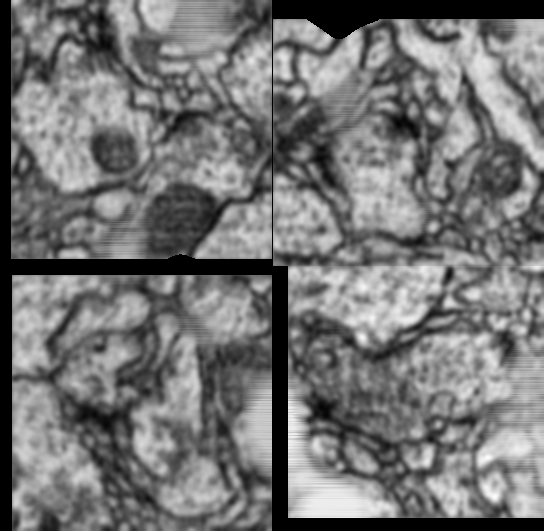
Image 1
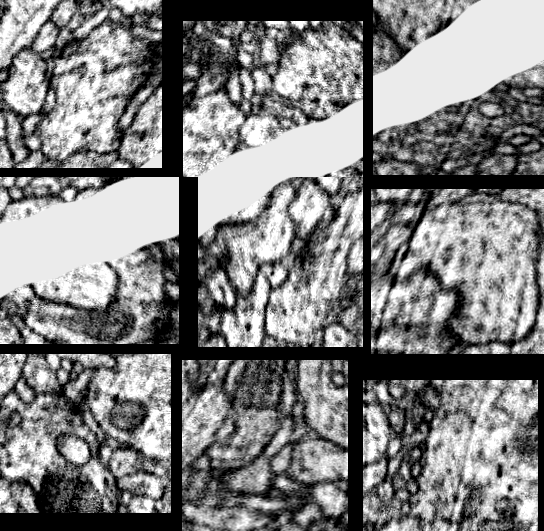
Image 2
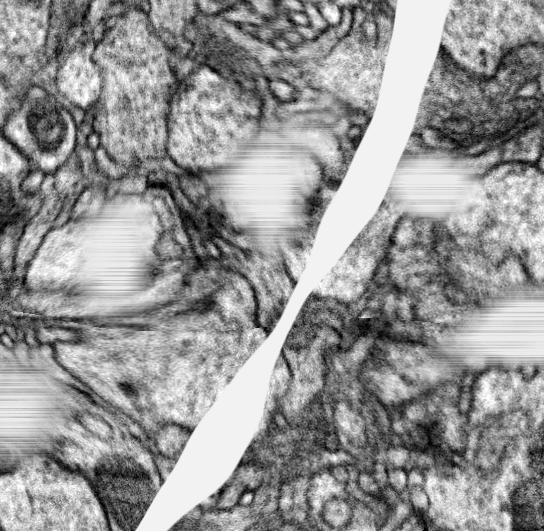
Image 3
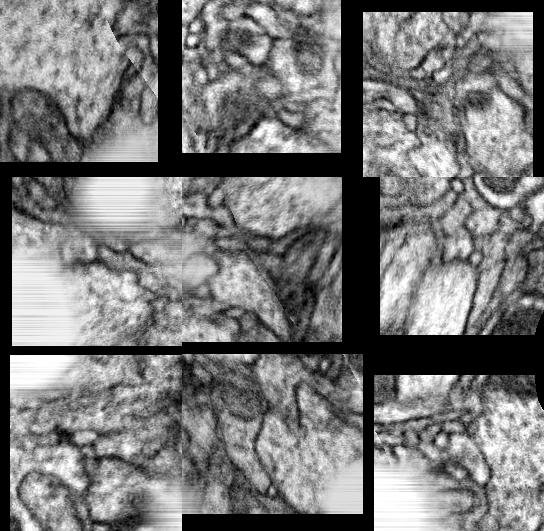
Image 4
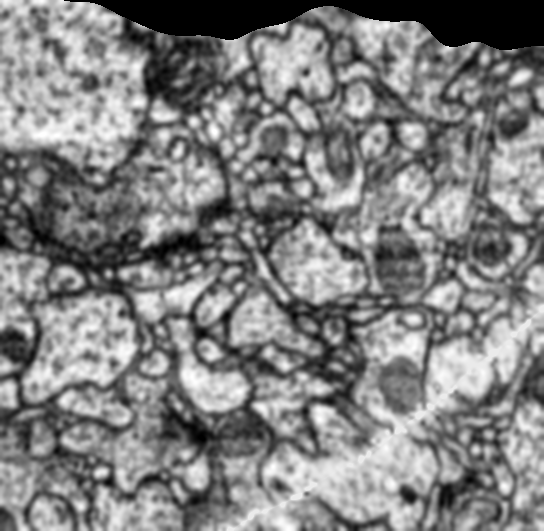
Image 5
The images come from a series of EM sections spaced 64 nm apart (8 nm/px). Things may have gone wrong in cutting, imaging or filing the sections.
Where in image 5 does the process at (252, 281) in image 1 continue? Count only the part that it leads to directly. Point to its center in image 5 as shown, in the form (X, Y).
(211, 353)

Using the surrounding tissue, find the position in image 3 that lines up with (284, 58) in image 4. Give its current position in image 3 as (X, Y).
(186, 3)

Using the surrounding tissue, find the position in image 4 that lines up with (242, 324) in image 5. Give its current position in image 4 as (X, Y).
(225, 288)

